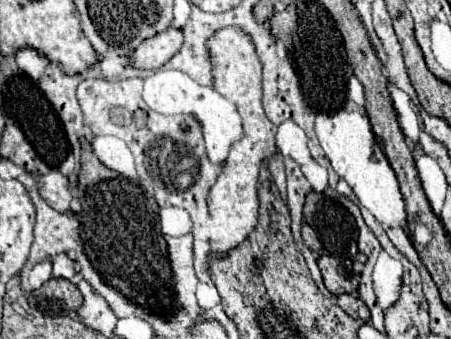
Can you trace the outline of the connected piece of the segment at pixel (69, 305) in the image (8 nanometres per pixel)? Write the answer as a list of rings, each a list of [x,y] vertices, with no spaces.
[[[50,279],[38,291],[28,297],[32,309],[44,311],[44,315],[62,315],[76,311],[82,305],[82,295],[74,283],[66,279]]]

